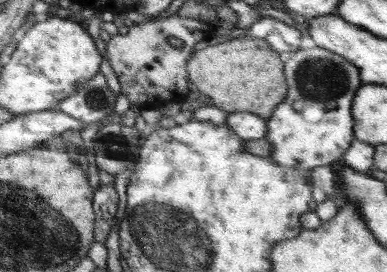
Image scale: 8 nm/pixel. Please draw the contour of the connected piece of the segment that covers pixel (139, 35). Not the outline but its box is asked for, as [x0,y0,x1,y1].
[106,17,210,109]

